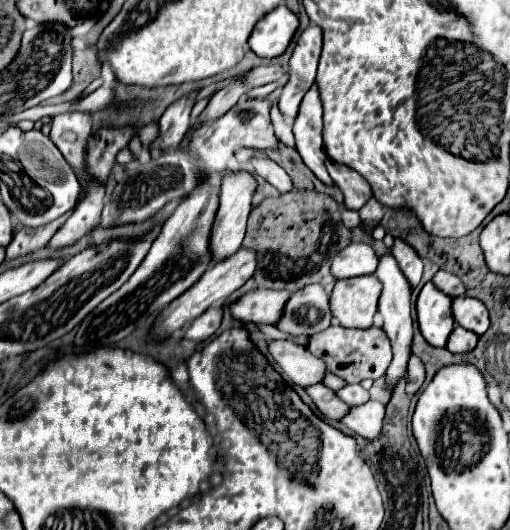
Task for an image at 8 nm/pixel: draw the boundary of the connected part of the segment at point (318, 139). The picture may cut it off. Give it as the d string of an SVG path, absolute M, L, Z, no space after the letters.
M312 86L302 98L298 116L292 126L296 138L296 150L302 156L304 164L324 182L332 184L332 178L326 172L324 160L324 144L322 144L322 104L318 96L318 88Z

